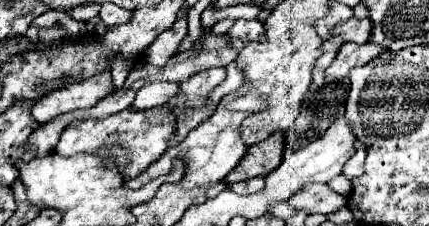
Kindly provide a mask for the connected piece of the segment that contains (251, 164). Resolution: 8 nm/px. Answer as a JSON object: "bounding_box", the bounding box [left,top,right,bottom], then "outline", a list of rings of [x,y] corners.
{"bounding_box":[225,131,285,185],"outline":[[[277,131],[263,139],[261,143],[255,143],[249,147],[247,155],[241,159],[241,163],[227,175],[225,183],[233,185],[237,181],[247,181],[253,177],[265,177],[275,167],[279,167],[281,157],[285,149],[285,133]]]}

